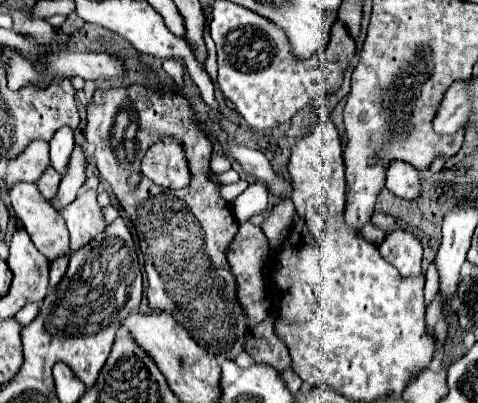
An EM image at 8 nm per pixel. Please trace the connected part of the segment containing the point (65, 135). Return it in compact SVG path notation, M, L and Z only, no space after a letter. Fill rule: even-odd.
M71 128L57 130L49 144L51 144L51 164L57 168L57 172L63 174L67 170L67 160L73 152L73 146L75 146L73 130Z

